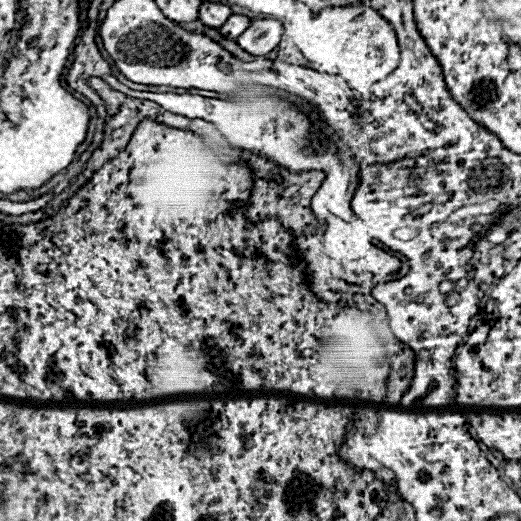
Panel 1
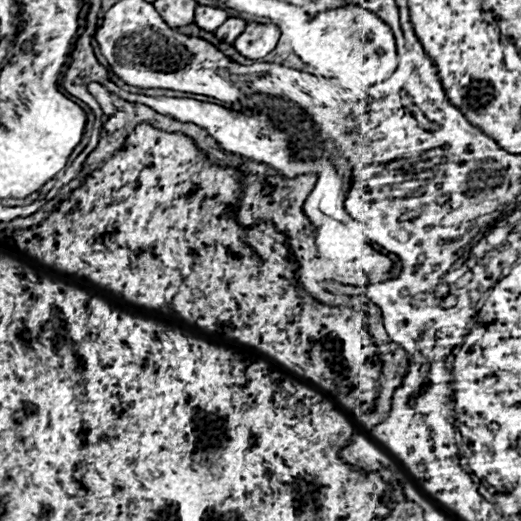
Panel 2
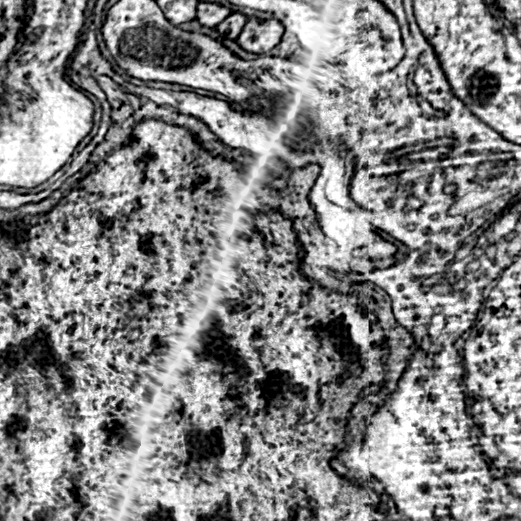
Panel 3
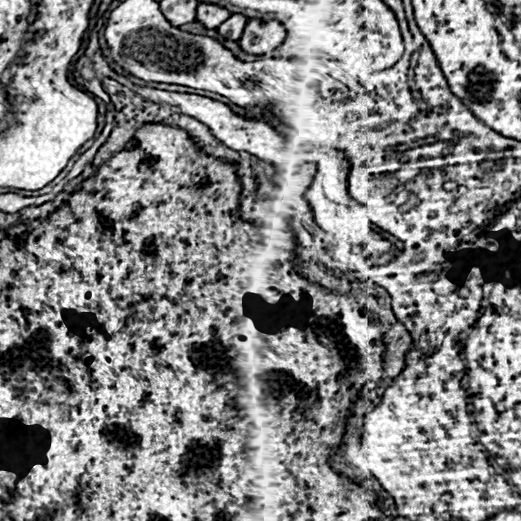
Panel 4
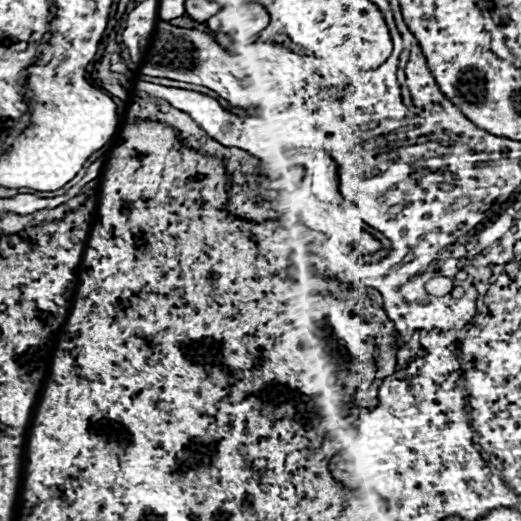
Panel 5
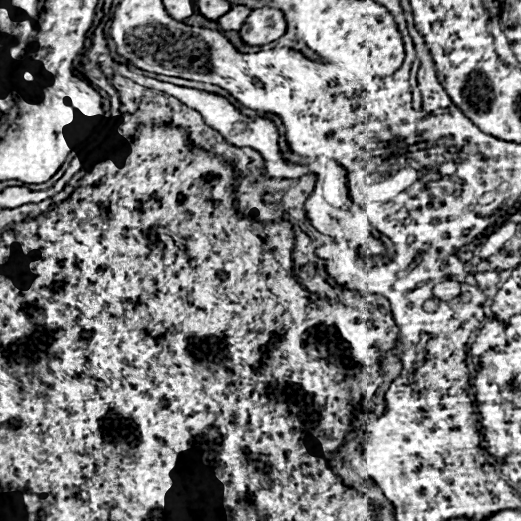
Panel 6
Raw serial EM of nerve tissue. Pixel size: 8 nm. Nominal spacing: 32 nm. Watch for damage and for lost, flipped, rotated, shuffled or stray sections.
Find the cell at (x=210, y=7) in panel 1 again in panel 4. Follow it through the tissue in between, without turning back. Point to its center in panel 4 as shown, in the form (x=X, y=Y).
(x=211, y=16)

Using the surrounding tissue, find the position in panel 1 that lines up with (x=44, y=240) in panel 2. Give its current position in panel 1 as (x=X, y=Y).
(x=54, y=233)

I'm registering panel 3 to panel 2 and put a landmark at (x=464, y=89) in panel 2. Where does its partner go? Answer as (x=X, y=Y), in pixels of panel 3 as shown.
(x=469, y=80)

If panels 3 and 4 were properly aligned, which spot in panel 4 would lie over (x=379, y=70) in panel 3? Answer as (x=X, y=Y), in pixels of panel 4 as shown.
(x=377, y=68)

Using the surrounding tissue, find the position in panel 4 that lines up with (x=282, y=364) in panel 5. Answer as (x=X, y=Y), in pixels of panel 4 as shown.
(x=286, y=355)

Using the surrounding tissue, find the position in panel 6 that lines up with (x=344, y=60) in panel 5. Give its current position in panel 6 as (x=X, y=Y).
(x=359, y=68)

